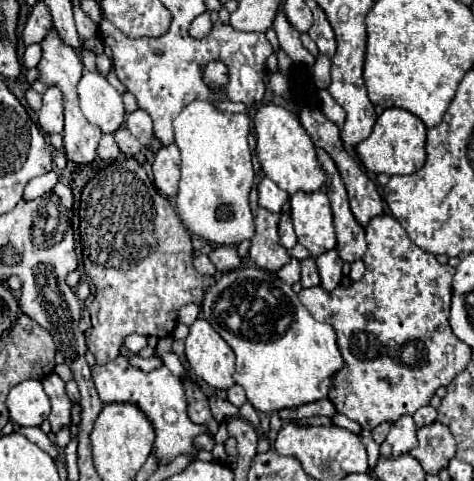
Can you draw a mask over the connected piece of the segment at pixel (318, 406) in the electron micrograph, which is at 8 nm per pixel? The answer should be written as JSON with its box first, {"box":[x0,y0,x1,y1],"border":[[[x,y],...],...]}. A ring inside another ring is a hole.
{"box":[277,399,337,421],"border":[[[323,399],[323,401],[315,401],[315,403],[291,407],[291,409],[281,409],[277,413],[279,413],[281,421],[293,421],[293,419],[305,419],[305,417],[313,417],[313,415],[335,417],[337,409],[335,409],[335,405],[329,399]]]}

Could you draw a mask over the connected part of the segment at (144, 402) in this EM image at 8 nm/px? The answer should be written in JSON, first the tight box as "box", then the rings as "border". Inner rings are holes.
{"box":[91,355,209,465],"border":[[[119,355],[117,359],[105,365],[93,365],[91,375],[103,403],[133,403],[137,405],[149,423],[155,429],[155,443],[151,455],[159,459],[159,465],[171,463],[177,455],[187,455],[197,459],[197,449],[193,447],[193,439],[201,433],[209,433],[205,425],[197,425],[187,417],[187,401],[183,393],[181,379],[177,379],[165,365],[153,369],[151,373],[143,373],[127,363],[127,357]]]}

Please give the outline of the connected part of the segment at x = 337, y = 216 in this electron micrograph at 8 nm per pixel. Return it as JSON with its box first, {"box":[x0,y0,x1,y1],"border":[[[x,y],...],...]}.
{"box":[317,147,367,263],"border":[[[317,147],[317,157],[327,173],[327,195],[331,199],[339,255],[343,257],[343,261],[353,263],[357,259],[363,259],[363,255],[367,251],[365,229],[355,221],[355,217],[349,209],[347,191],[345,191],[345,185],[341,181],[341,175],[339,175],[333,159],[319,147]]]}

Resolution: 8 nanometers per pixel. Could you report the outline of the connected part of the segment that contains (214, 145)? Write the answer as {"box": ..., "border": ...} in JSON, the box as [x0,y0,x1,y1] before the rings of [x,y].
{"box":[175,101,255,245],"border":[[[191,101],[175,119],[175,143],[181,151],[177,215],[185,227],[215,245],[239,245],[255,235],[249,191],[255,181],[247,143],[249,115],[225,113],[209,101]]]}

